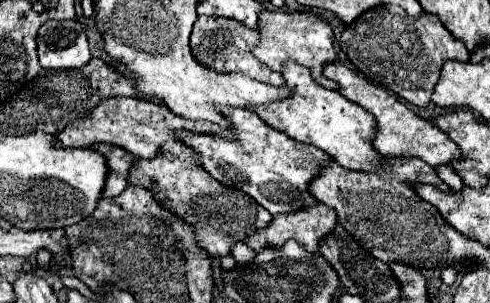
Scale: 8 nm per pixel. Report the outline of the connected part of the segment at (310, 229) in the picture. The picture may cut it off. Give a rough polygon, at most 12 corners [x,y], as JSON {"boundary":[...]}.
{"boundary":[[324,205],[274,215],[244,243],[260,251],[296,239],[308,251],[336,225]]}

